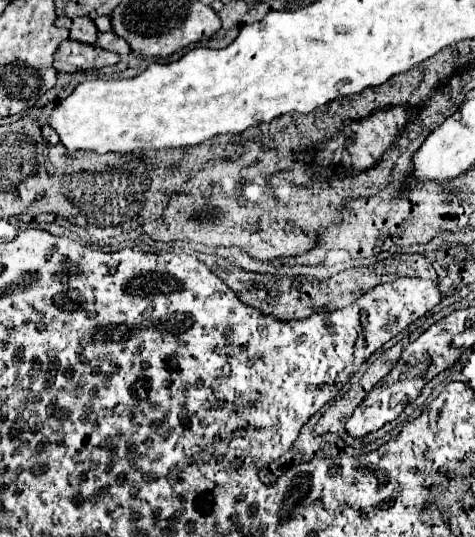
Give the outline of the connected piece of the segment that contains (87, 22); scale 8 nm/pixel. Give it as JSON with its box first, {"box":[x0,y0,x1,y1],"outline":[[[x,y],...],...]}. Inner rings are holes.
{"box":[56,16,98,44],"outline":[[[60,16],[56,22],[58,22],[58,26],[66,26],[70,30],[70,38],[88,42],[88,44],[96,42],[98,30],[96,30],[96,24],[88,16],[76,16],[76,18]]]}

